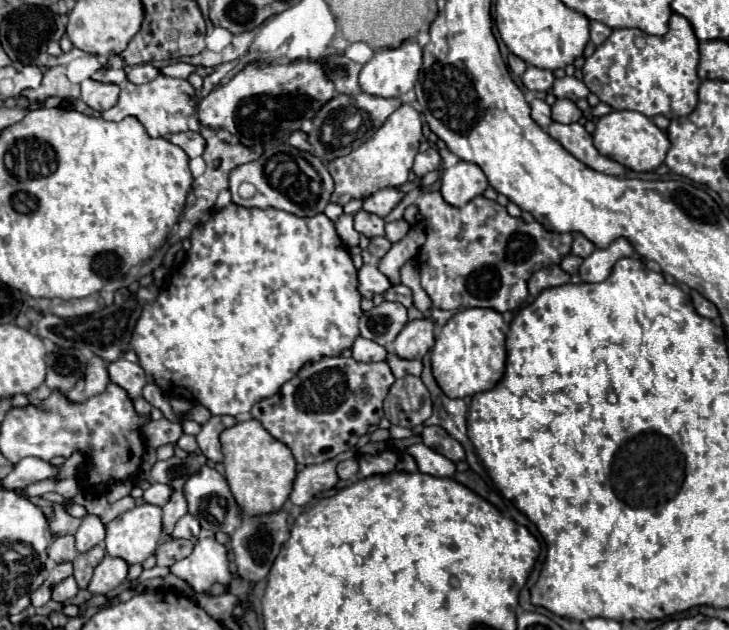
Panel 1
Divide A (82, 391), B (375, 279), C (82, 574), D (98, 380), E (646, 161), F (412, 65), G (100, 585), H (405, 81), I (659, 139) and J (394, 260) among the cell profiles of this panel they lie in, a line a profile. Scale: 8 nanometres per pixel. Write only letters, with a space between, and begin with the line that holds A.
A D
B
C
E I
F H
G
J

